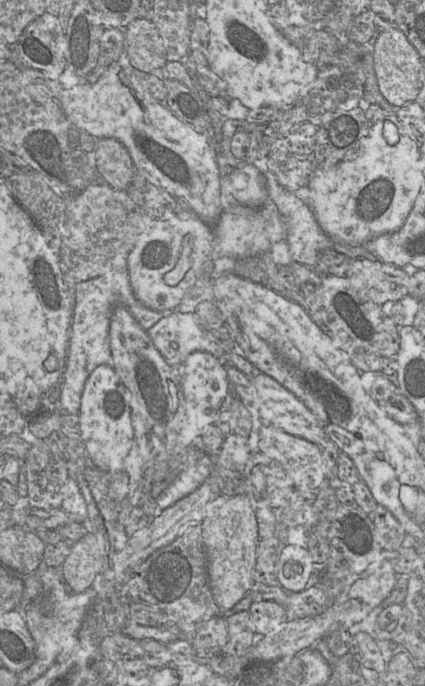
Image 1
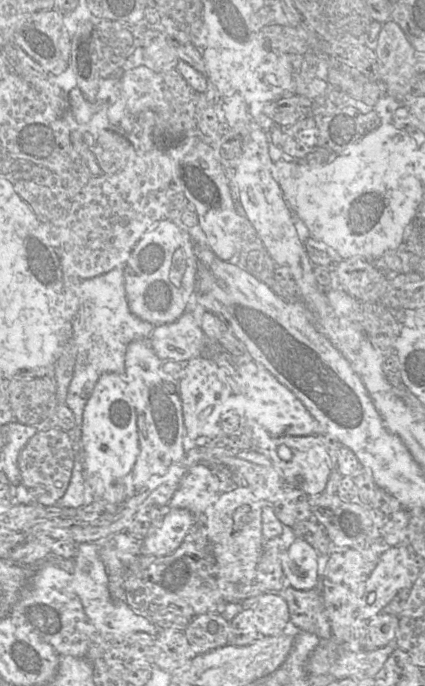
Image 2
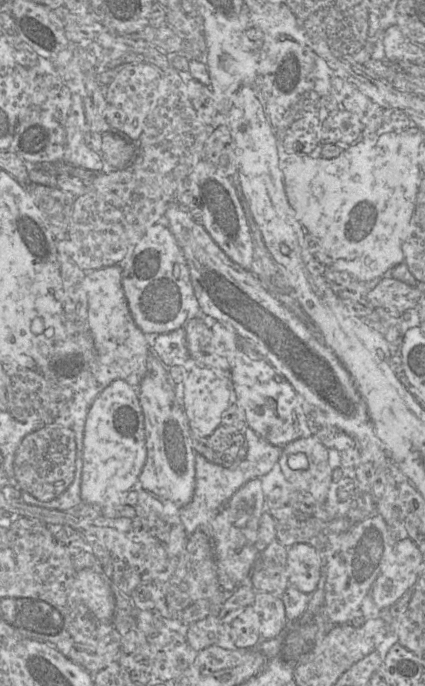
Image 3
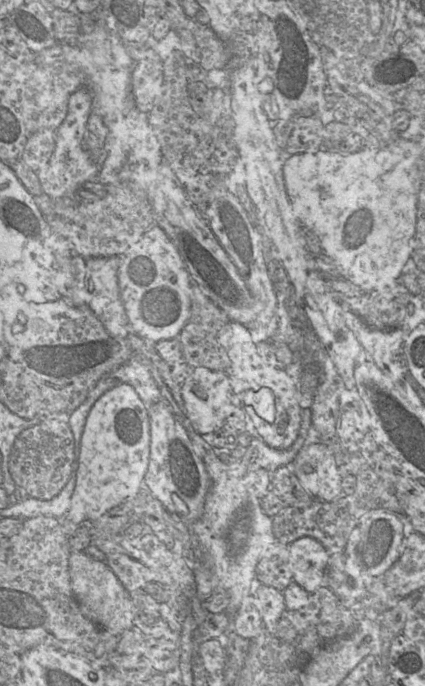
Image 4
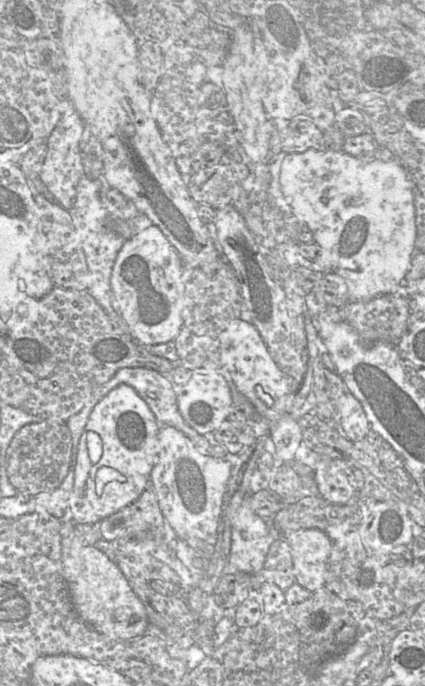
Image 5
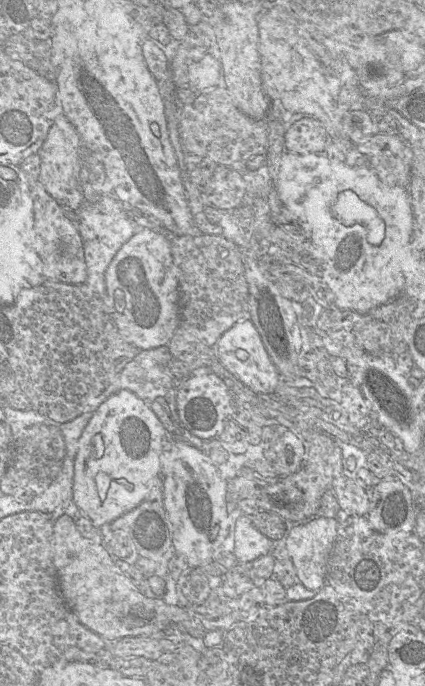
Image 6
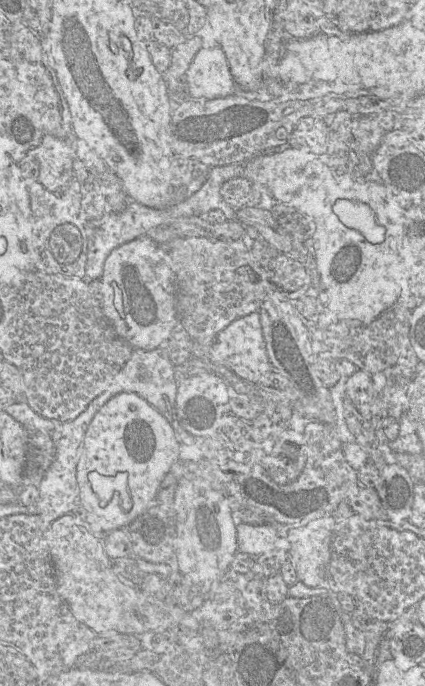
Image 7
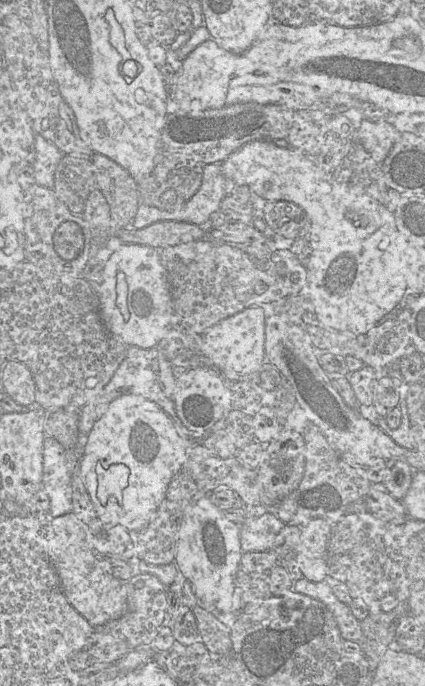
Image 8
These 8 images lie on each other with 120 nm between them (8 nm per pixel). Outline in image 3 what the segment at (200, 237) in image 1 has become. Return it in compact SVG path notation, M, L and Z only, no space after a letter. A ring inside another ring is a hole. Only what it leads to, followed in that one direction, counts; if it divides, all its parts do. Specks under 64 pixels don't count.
M166 220L148 228L122 267L122 289L137 326L150 338L184 327L194 295L185 257Z

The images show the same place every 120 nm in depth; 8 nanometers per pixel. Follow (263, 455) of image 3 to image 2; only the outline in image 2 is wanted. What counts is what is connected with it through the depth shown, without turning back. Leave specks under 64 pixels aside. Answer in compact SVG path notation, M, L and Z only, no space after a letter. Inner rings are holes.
M194 464L184 475L168 505L189 510L196 518L216 502L221 494L238 487L221 482L207 464Z

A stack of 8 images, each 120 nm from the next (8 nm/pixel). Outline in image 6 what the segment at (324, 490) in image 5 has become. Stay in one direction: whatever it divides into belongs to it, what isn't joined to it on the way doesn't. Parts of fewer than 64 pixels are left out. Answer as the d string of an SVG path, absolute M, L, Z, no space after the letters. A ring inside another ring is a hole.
M336 477L329 490L336 496L339 507L349 515L366 517L370 509L370 491L363 489L353 477Z

